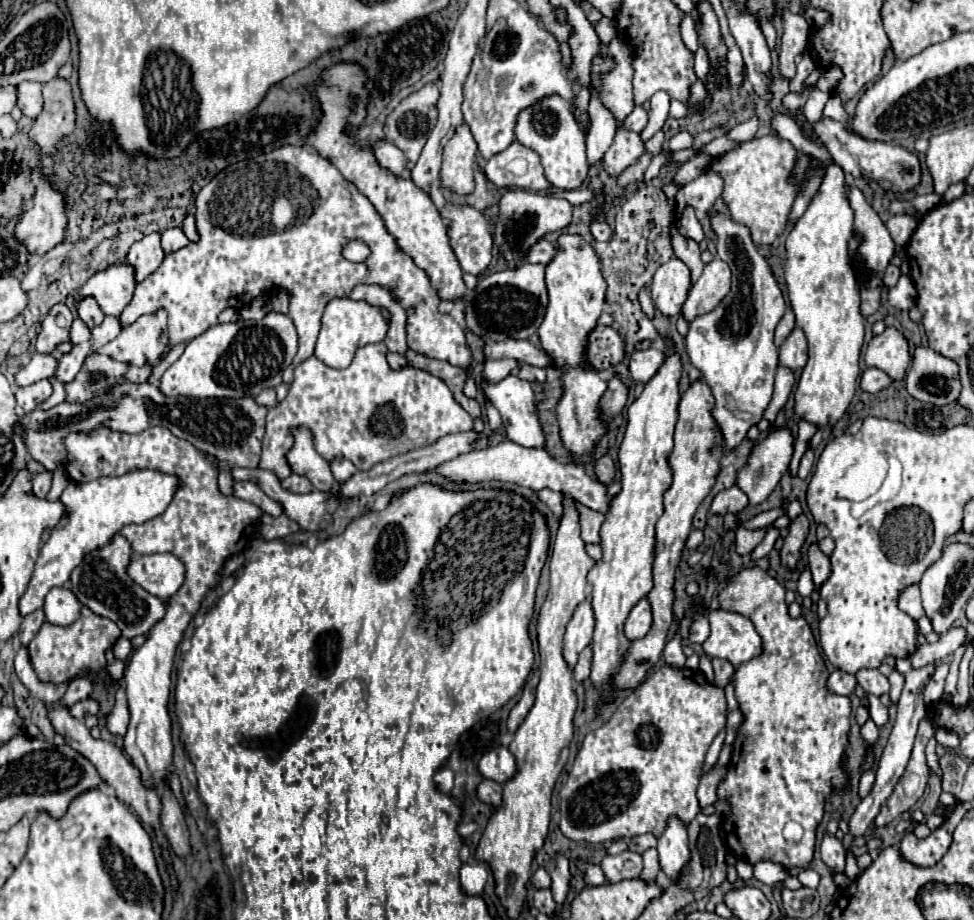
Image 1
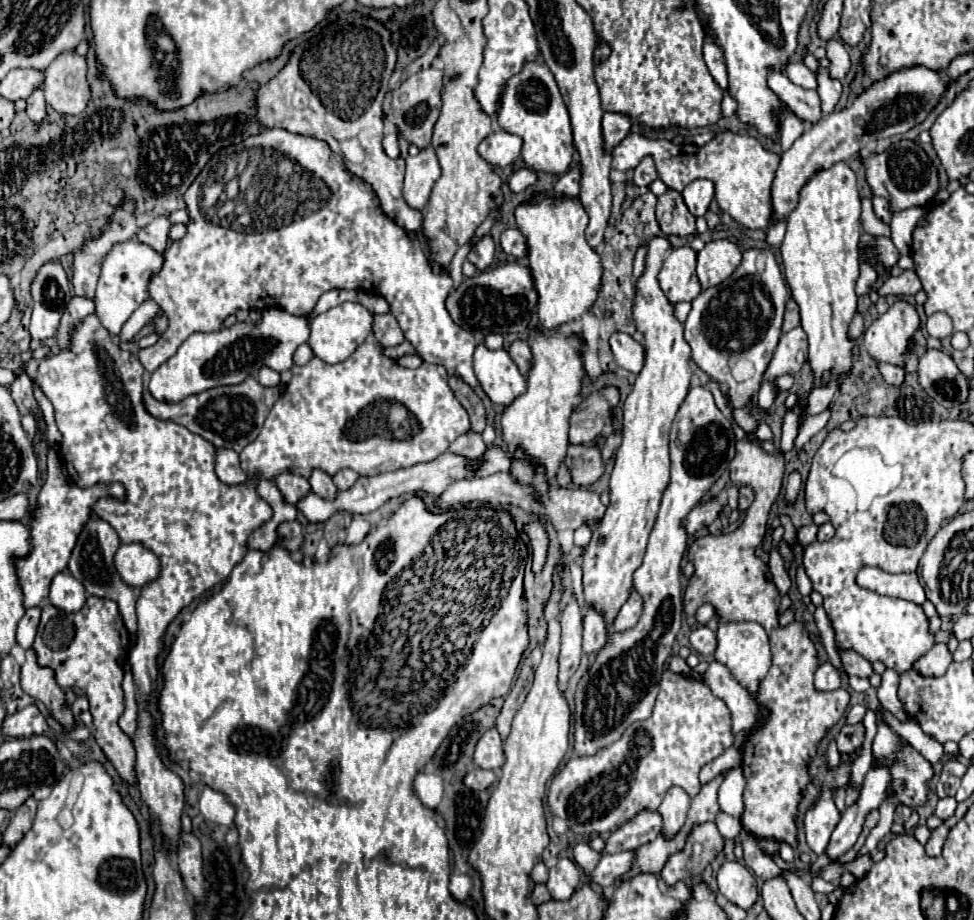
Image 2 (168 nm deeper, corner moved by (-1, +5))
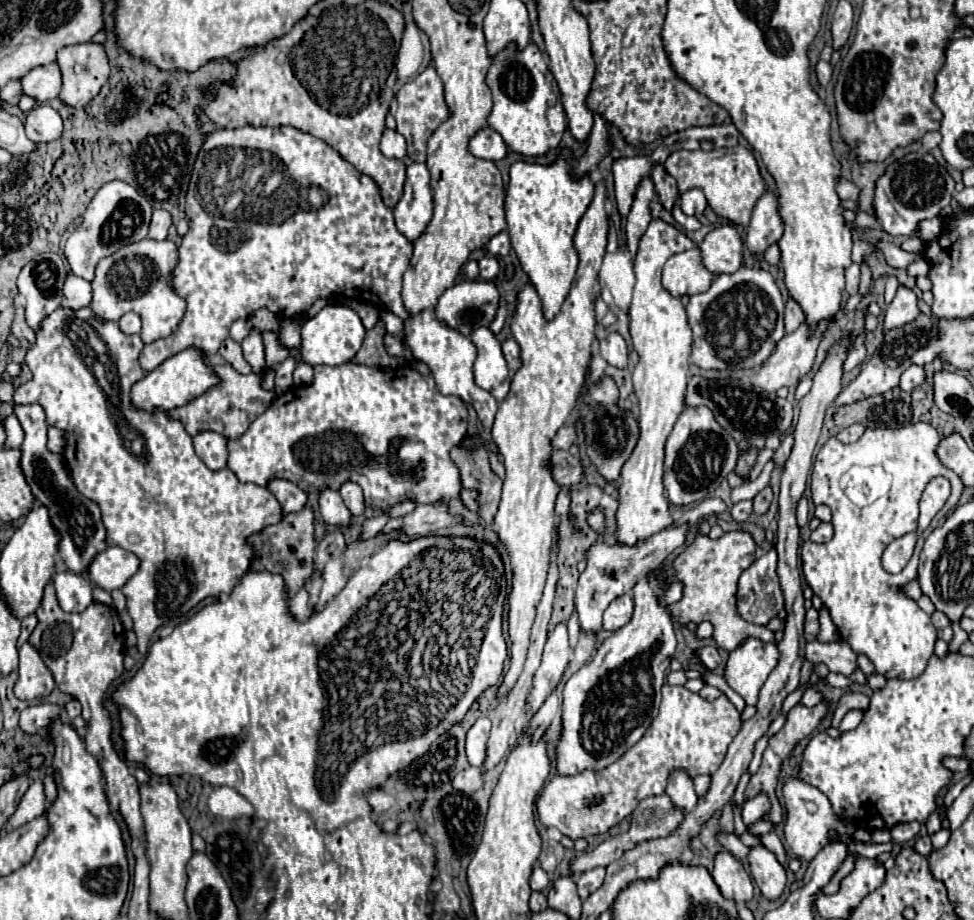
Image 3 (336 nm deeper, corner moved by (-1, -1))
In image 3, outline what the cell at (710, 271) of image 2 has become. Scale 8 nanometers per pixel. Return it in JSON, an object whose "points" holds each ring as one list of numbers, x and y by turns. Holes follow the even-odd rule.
{"points":[[723,224,711,230,699,246,703,264,713,274,733,272,743,262,743,240,733,224]]}

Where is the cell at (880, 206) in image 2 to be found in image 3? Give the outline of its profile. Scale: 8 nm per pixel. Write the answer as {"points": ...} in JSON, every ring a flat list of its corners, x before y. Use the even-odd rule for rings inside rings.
{"points":[[841,176,837,180,837,194,839,194,841,200,855,200,859,190,857,190,857,186,853,182,849,182,845,176]]}

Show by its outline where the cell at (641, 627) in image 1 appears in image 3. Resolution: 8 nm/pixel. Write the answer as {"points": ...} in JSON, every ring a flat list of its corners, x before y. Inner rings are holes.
{"points":[[623,594,619,598,615,598,609,608,603,614,603,628,605,630,619,630,621,626,625,626,629,622,629,618,633,616,633,596,631,594]]}

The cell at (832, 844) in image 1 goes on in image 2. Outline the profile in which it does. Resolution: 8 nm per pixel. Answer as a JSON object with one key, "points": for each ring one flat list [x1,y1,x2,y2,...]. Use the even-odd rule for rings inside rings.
{"points":[[821,788,821,798,815,804,815,808,811,808,805,814,805,836,807,836,807,844,811,846,811,850,815,854,823,854,829,846,833,828,837,826,841,814,835,808,835,802,831,798,831,790,829,788]]}

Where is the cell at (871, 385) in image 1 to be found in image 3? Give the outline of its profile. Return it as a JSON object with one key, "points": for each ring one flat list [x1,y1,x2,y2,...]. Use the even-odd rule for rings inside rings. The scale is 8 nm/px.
{"points":[[911,366,901,374,901,390,913,390,925,380,925,368,923,366]]}

